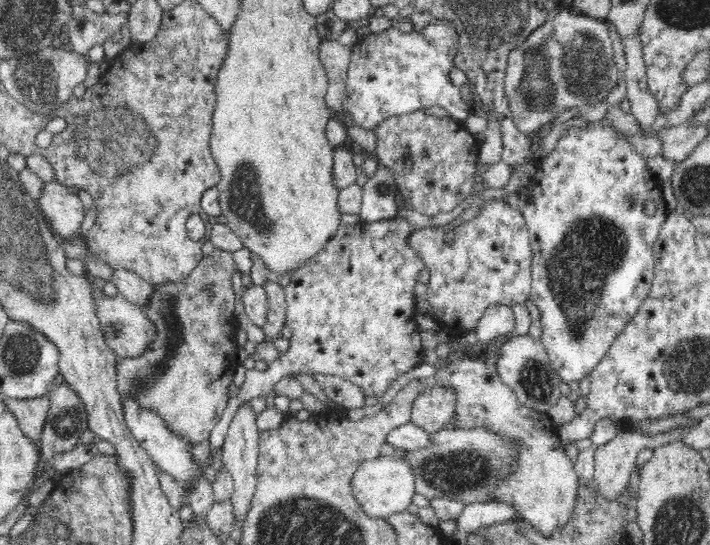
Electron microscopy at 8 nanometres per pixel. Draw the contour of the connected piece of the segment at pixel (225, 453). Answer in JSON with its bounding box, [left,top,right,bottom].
[222,400,259,528]

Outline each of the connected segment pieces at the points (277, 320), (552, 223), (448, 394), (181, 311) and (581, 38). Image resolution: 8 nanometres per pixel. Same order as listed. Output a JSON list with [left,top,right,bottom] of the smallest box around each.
[[263,278,287,340],[522,117,668,384],[410,383,456,433],[117,248,243,445],[505,9,618,134]]

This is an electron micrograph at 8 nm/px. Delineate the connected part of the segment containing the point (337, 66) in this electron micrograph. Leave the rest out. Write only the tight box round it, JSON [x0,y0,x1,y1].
[318,39,351,111]

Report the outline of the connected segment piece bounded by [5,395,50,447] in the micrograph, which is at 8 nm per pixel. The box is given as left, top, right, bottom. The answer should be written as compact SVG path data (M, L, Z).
M49 395L24 400L6 398L5 405L16 417L22 432L34 444L38 443L39 447L42 428L44 428L44 422L46 422L48 410L50 410Z

